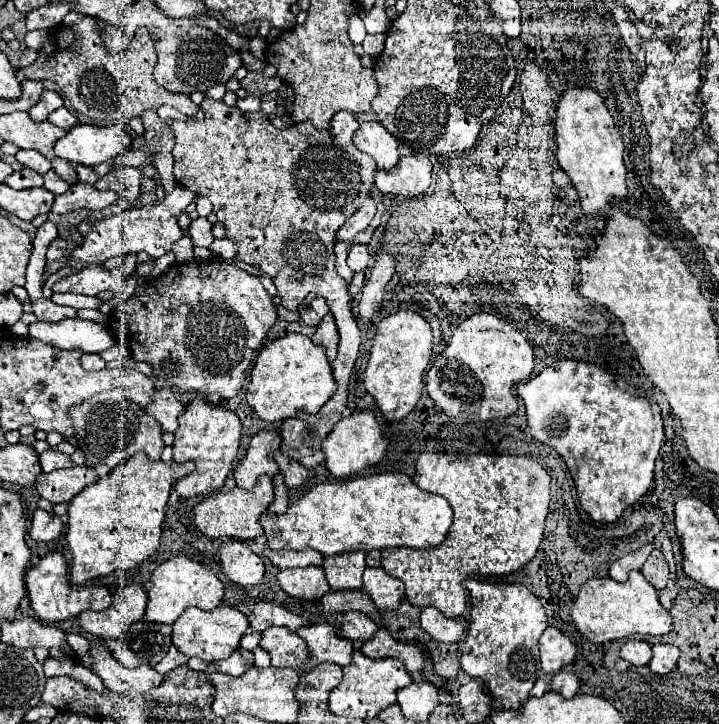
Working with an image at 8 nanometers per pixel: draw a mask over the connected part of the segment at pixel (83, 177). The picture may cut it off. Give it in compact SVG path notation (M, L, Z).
M79 164L75 166L75 170L77 170L77 174L79 174L79 180L81 180L81 182L89 182L89 184L95 184L95 182L99 180L97 172L95 172L93 168L89 168L89 166Z

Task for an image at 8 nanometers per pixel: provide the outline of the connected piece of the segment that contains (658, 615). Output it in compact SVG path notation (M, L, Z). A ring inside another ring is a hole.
M631 572L627 582L617 582L609 576L585 582L579 590L579 596L573 602L571 616L575 620L577 630L595 644L623 640L633 634L663 636L673 628L671 614L661 606L657 590L645 580L641 572Z

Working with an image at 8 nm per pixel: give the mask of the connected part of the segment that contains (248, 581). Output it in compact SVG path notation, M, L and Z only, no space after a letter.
M231 540L219 548L223 574L239 586L255 586L263 580L265 564L261 556L251 552L245 542Z

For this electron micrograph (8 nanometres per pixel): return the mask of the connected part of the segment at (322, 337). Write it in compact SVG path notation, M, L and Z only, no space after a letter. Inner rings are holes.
M327 314L327 316L319 322L319 326L317 326L317 330L315 330L315 334L313 334L311 340L327 350L329 362L335 360L337 346L339 346L339 332L337 332L337 326L335 326L335 320L333 320L331 314Z

